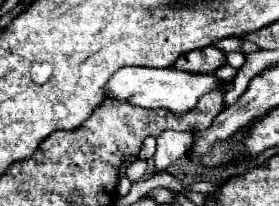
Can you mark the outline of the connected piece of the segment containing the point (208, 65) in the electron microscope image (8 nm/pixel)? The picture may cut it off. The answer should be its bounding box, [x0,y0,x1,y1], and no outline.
[174,45,226,73]

